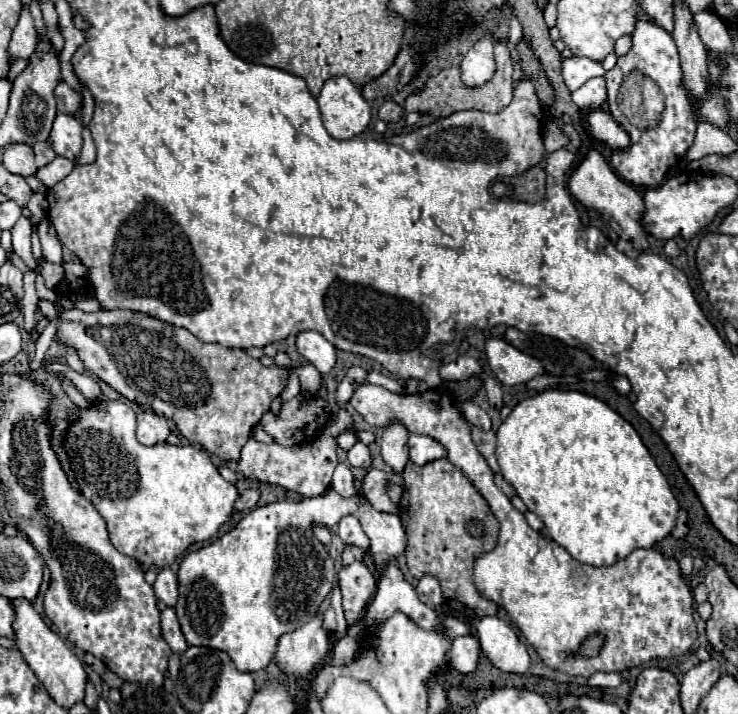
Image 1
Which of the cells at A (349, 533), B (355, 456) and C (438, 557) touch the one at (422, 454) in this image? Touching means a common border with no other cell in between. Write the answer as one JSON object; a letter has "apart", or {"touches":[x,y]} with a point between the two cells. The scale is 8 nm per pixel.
{"A":"apart","B":"apart","C":{"touches":[425,463]}}

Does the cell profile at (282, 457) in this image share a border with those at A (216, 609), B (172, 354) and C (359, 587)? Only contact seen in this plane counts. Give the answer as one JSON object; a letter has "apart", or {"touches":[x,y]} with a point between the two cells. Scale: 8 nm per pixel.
{"A":{"touches":[317,496]},"B":{"touches":[241,450]},"C":"apart"}

